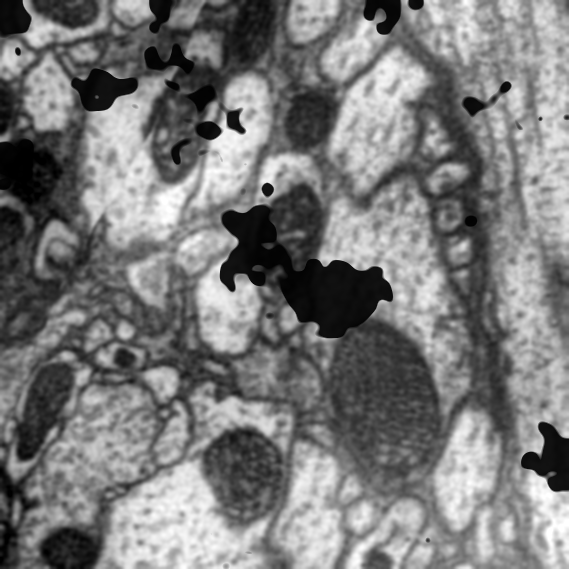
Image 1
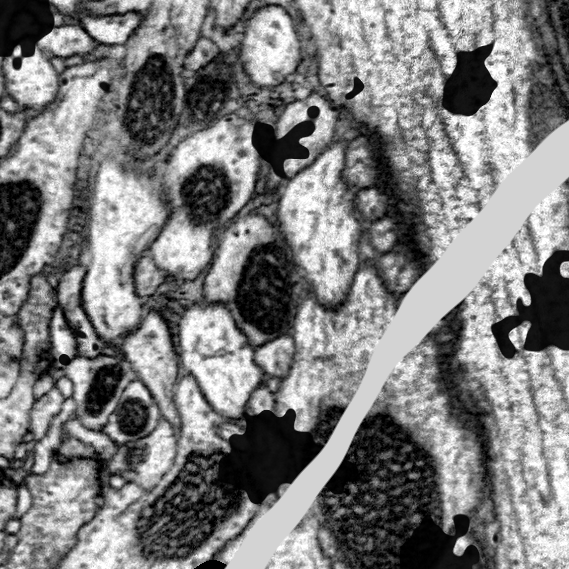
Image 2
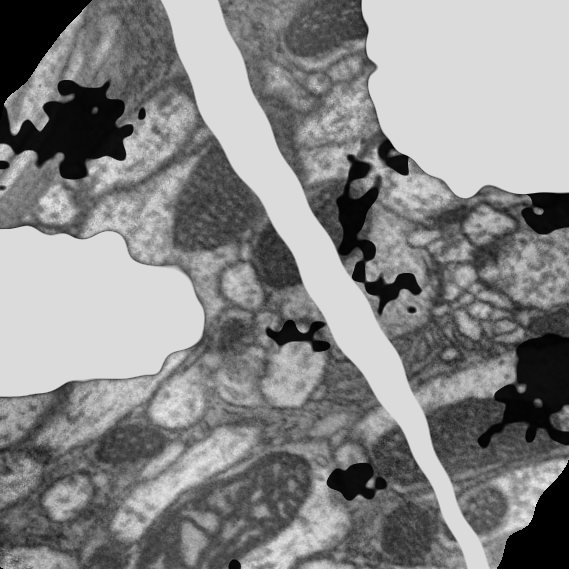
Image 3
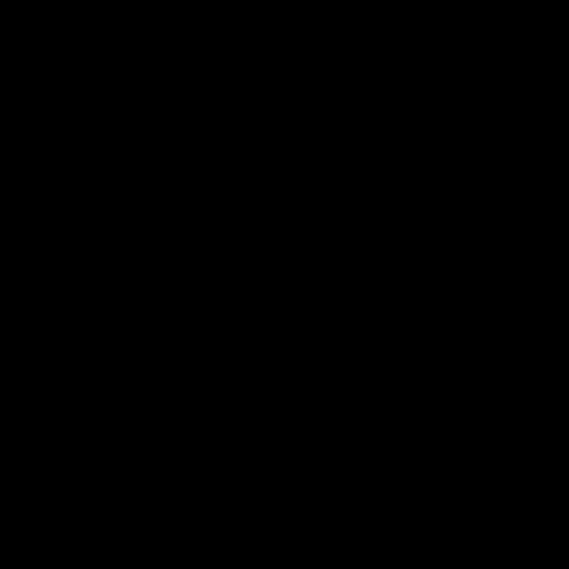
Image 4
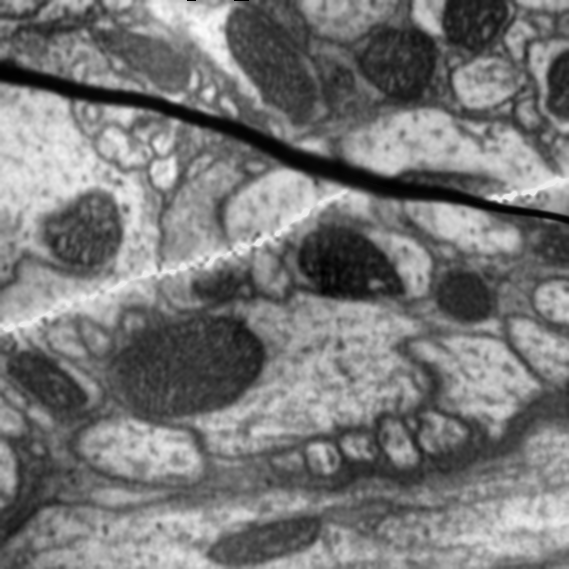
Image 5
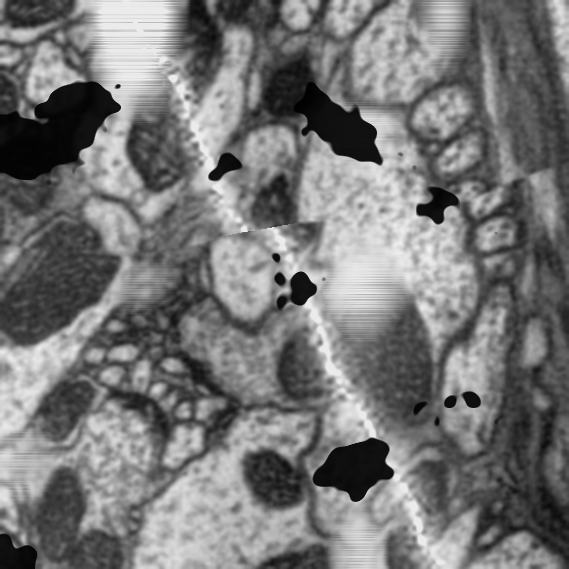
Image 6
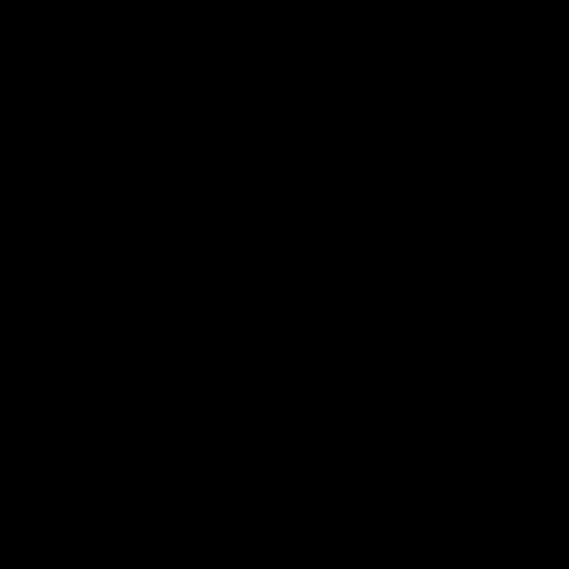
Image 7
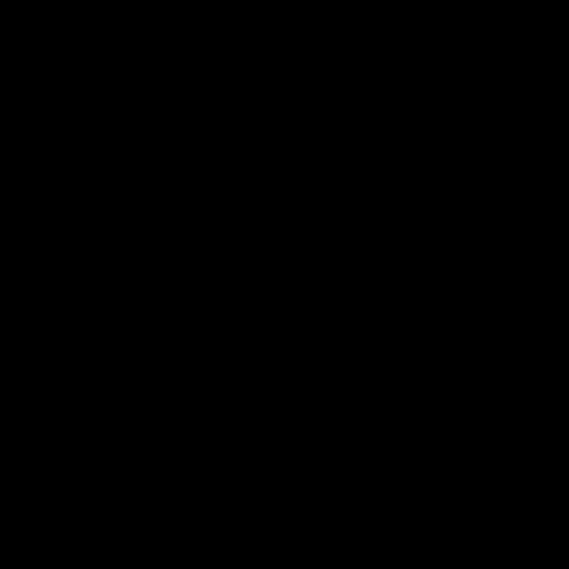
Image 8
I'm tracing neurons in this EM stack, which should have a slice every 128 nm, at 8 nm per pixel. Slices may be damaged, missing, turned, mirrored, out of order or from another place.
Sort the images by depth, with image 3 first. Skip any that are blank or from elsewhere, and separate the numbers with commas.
3, 6, 5, 1, 2

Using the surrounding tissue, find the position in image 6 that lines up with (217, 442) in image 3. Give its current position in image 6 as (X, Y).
(218, 126)

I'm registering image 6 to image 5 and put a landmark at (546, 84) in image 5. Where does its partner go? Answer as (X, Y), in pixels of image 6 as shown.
(51, 27)

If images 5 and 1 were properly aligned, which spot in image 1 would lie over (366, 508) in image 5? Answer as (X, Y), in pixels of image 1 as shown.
(526, 195)

